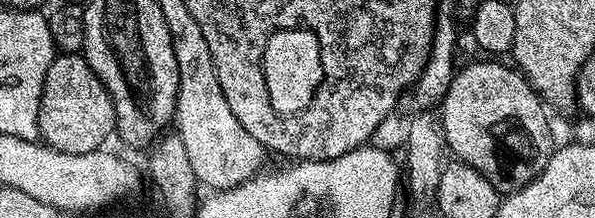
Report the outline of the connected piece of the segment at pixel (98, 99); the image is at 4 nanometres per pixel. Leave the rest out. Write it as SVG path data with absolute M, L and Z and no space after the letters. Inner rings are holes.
M58 54L45 75L42 84L41 107L38 108L38 127L42 142L63 154L88 154L102 148L106 139L114 134L115 108L109 99L107 88L96 77L82 54Z

